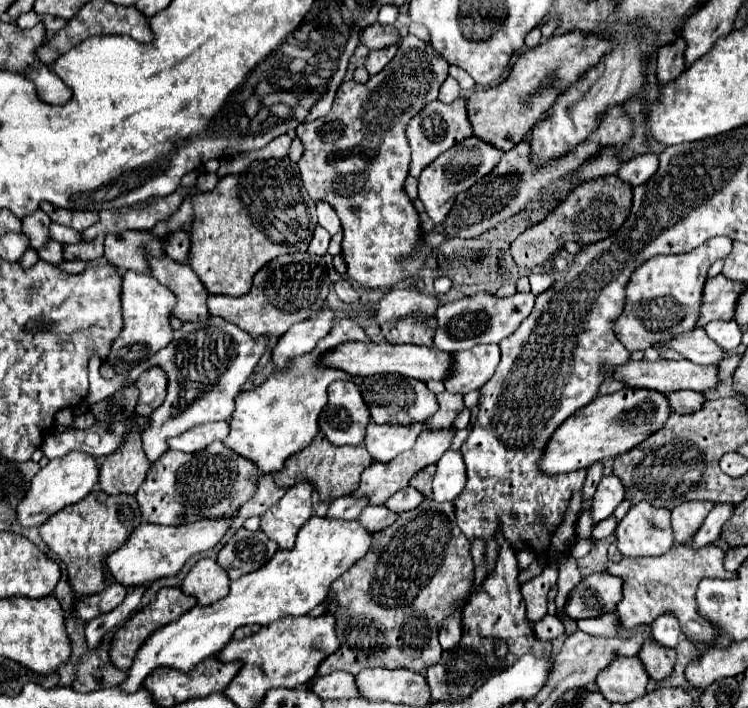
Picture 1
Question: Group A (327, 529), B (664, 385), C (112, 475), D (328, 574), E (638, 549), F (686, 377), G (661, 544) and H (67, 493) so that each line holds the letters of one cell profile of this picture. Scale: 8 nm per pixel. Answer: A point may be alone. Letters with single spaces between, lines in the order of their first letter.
A D
B F
C
E G
H

